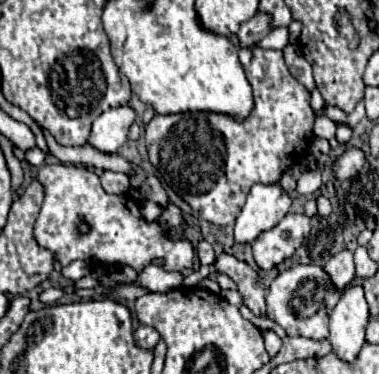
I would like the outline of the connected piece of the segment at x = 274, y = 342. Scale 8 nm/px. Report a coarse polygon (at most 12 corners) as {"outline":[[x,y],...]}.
{"outline":[[271,330],[264,332],[265,348],[271,358],[282,347],[282,341]]}

